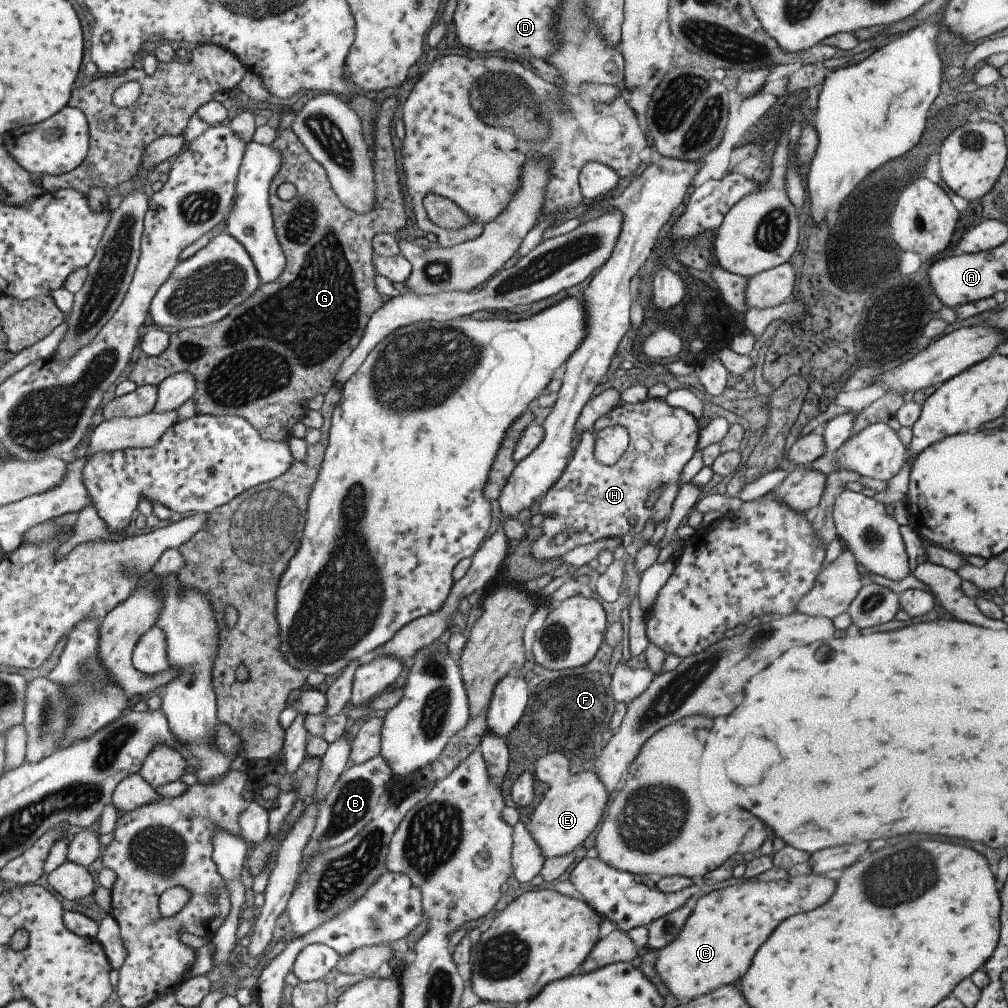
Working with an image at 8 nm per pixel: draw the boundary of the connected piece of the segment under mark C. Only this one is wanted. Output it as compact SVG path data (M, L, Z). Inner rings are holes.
M818 873L787 877L778 882L750 879L704 894L678 938L659 951L656 970L678 1000L694 1000L724 984L740 982L758 948L783 920L824 904L836 888L834 879Z

